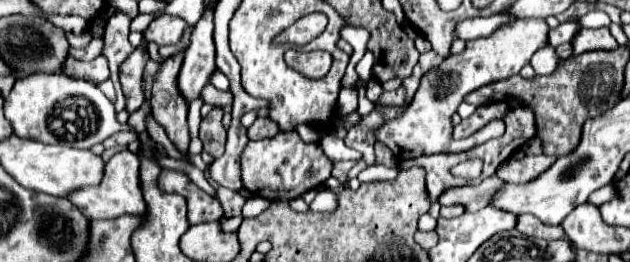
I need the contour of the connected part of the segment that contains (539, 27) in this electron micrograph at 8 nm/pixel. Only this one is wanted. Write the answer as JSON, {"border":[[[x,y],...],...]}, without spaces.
{"border":[[[519,19],[507,27],[497,29],[491,37],[469,41],[463,53],[447,57],[435,71],[429,71],[421,79],[421,87],[415,93],[407,113],[395,121],[383,123],[383,127],[377,131],[377,139],[383,141],[399,161],[403,161],[403,159],[415,159],[415,157],[433,155],[433,153],[463,153],[485,141],[501,137],[505,131],[503,121],[492,120],[471,135],[468,141],[467,139],[455,141],[451,137],[451,131],[453,131],[451,115],[455,113],[461,99],[469,91],[475,91],[483,85],[517,75],[521,67],[529,63],[533,53],[539,47],[547,45],[547,37],[549,37],[549,25],[545,23],[545,19]]]}

